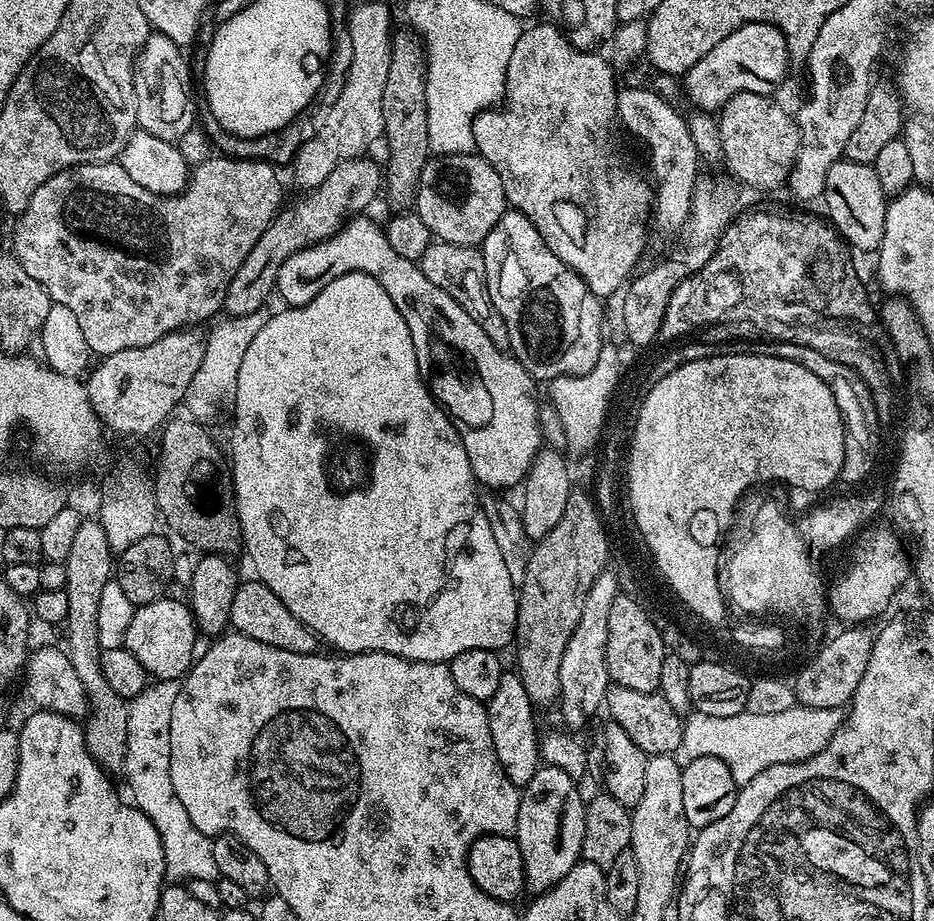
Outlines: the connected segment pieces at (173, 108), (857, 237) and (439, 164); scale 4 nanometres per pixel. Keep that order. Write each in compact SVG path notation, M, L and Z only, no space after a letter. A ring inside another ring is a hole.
M159 34L149 35L144 49L136 58L136 66L132 69L134 78L134 94L136 95L136 122L143 131L154 134L163 140L178 142L186 130L196 123L196 104L192 101L192 80L188 77L188 64L184 61L181 45L170 42L170 38Z
M841 158L834 162L834 166L830 166L822 203L828 207L826 216L832 227L844 237L844 243L853 249L861 248L869 254L879 249L886 226L888 202L889 197L884 195L882 182L878 182L878 174L873 165Z
M436 154L420 172L414 211L422 218L422 222L426 222L437 241L446 244L483 245L486 234L494 230L498 218L502 218L508 207L498 170L494 170L494 166L490 166L490 162L486 162L479 154Z

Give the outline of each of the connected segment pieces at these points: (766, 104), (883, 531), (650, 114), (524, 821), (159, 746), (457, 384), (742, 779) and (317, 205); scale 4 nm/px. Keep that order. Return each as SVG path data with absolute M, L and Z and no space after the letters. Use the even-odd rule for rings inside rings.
M739 92L734 94L720 109L718 113L722 150L724 151L723 163L745 184L748 188L761 188L764 192L772 192L775 188L783 189L788 182L788 175L796 161L800 149L800 127L796 125L793 113L787 112L782 105L772 96L763 96L753 92Z
M868 526L855 537L852 561L841 576L833 578L827 585L827 607L831 615L837 616L848 626L860 626L872 622L888 608L888 603L896 596L896 591L910 580L910 556L900 545L901 537L891 527L874 528ZM856 544L856 545L855 545Z
M651 87L623 88L616 93L616 115L648 147L648 160L652 163L654 181L654 224L664 232L676 232L684 223L689 223L694 212L694 193L698 173L698 157L694 138L688 129L687 119L672 109L673 105L663 100Z
M551 766L537 767L534 778L523 785L520 793L520 805L518 806L518 822L516 823L515 835L522 850L525 873L532 874L536 864L544 863L540 868L540 876L549 885L557 884L564 875L575 866L581 863L582 838L584 837L584 806L585 797L580 797L576 789L577 781L566 770Z
M156 680L149 683L142 694L133 698L128 706L126 722L126 762L123 779L128 779L131 799L154 822L164 847L164 875L172 882L189 880L215 881L220 876L218 862L214 862L212 840L190 822L186 806L174 794L170 782L170 706L178 698L179 683L174 680Z
M407 259L398 268L376 270L374 280L382 286L402 314L407 329L411 332L411 341L414 342L420 376L433 399L454 424L467 457L470 458L472 475L481 485L486 484L492 490L504 490L500 488L519 485L542 448L536 381L514 356L503 352L488 338L488 334L460 303L441 287L435 286L434 282L430 282L415 261Z
M803 706L782 710L782 714L750 714L740 710L737 716L707 716L700 711L704 710L693 711L684 720L683 755L688 758L722 758L722 762L730 766L730 774L734 774L737 786L750 783L770 766L809 760L826 747L830 738L834 738L845 717L839 708Z
M369 158L347 160L339 164L316 188L307 189L292 205L281 207L276 216L266 226L262 238L254 242L254 250L246 254L246 262L238 266L238 274L230 278L230 286L226 290L223 311L229 316L248 316L259 313L268 295L272 296L278 270L282 262L290 255L306 247L322 243L338 232L352 217L367 213L376 195L382 192L382 168Z

